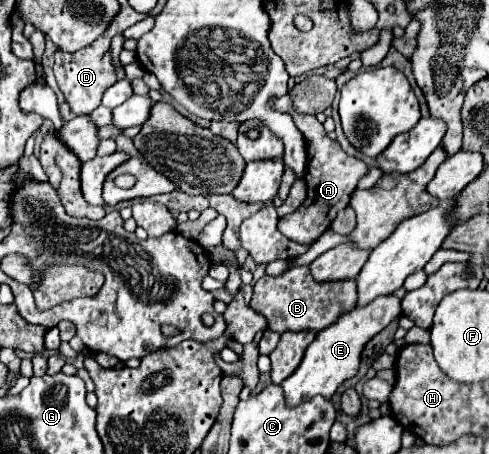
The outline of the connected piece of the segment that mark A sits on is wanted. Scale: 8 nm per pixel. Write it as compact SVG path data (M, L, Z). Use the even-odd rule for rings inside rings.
M289 94L275 98L273 108L281 110L281 112L289 112L293 116L293 122L297 124L299 132L305 136L305 144L307 144L307 174L305 174L307 198L293 214L279 220L279 230L293 242L313 242L315 244L319 240L319 236L331 226L333 216L349 204L351 192L357 188L359 178L369 170L369 166L365 162L361 162L359 158L345 154L337 140L327 138L323 124L319 124L319 120L315 116L299 114L293 108L293 98Z

